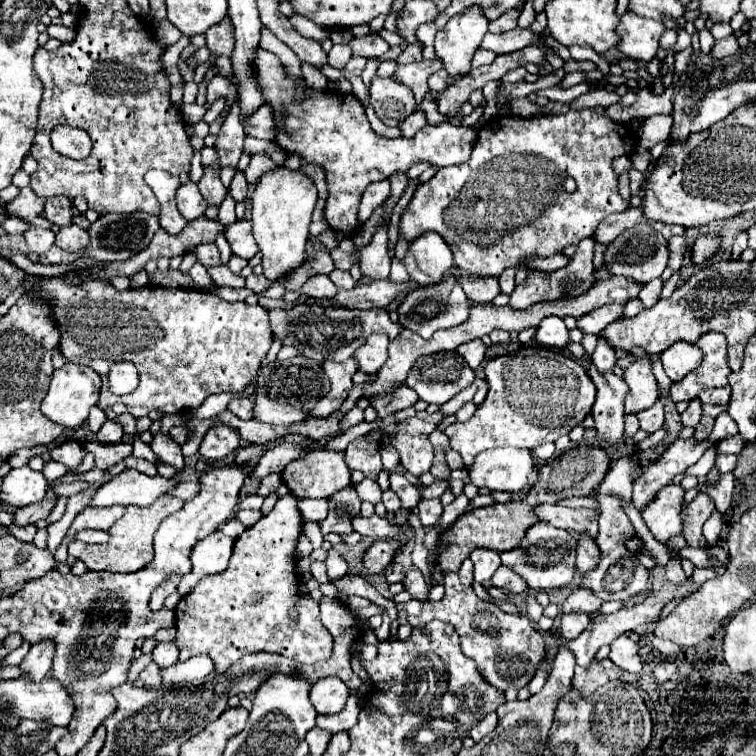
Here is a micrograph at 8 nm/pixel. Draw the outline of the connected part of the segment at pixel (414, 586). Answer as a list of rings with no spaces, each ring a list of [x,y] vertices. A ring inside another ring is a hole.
[[[411,566],[405,572],[403,578],[403,586],[413,594],[415,600],[425,600],[427,598],[427,586],[425,586],[425,576],[417,566]]]

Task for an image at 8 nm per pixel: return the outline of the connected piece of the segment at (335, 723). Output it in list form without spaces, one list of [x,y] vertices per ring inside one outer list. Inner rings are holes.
[[[349,696],[349,700],[347,700],[347,704],[345,704],[345,708],[343,708],[341,714],[335,714],[335,716],[319,716],[317,718],[317,726],[329,730],[331,734],[349,730],[351,726],[355,726],[359,710],[361,710],[359,698],[357,696]]]

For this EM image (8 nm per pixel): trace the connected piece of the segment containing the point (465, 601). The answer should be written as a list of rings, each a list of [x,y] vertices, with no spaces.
[[[463,560],[457,572],[443,572],[445,596],[443,600],[423,604],[423,612],[419,616],[408,616],[407,622],[412,626],[428,624],[435,620],[449,622],[461,638],[463,654],[477,662],[481,676],[495,686],[497,690],[521,690],[527,686],[537,670],[537,666],[545,660],[545,642],[539,630],[533,628],[527,616],[511,616],[505,614],[495,604],[483,602],[473,592],[473,566],[471,560]]]

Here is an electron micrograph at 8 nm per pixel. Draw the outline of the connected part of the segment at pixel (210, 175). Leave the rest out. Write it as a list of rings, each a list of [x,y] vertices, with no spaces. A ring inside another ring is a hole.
[[[205,146],[201,150],[201,156],[203,158],[209,158],[209,160],[203,160],[203,176],[199,180],[199,190],[203,194],[203,198],[207,200],[207,204],[221,204],[221,200],[225,198],[227,194],[227,188],[221,184],[221,178],[219,178],[219,172],[221,172],[221,164],[219,164],[219,154],[217,154],[217,148],[215,146]]]

